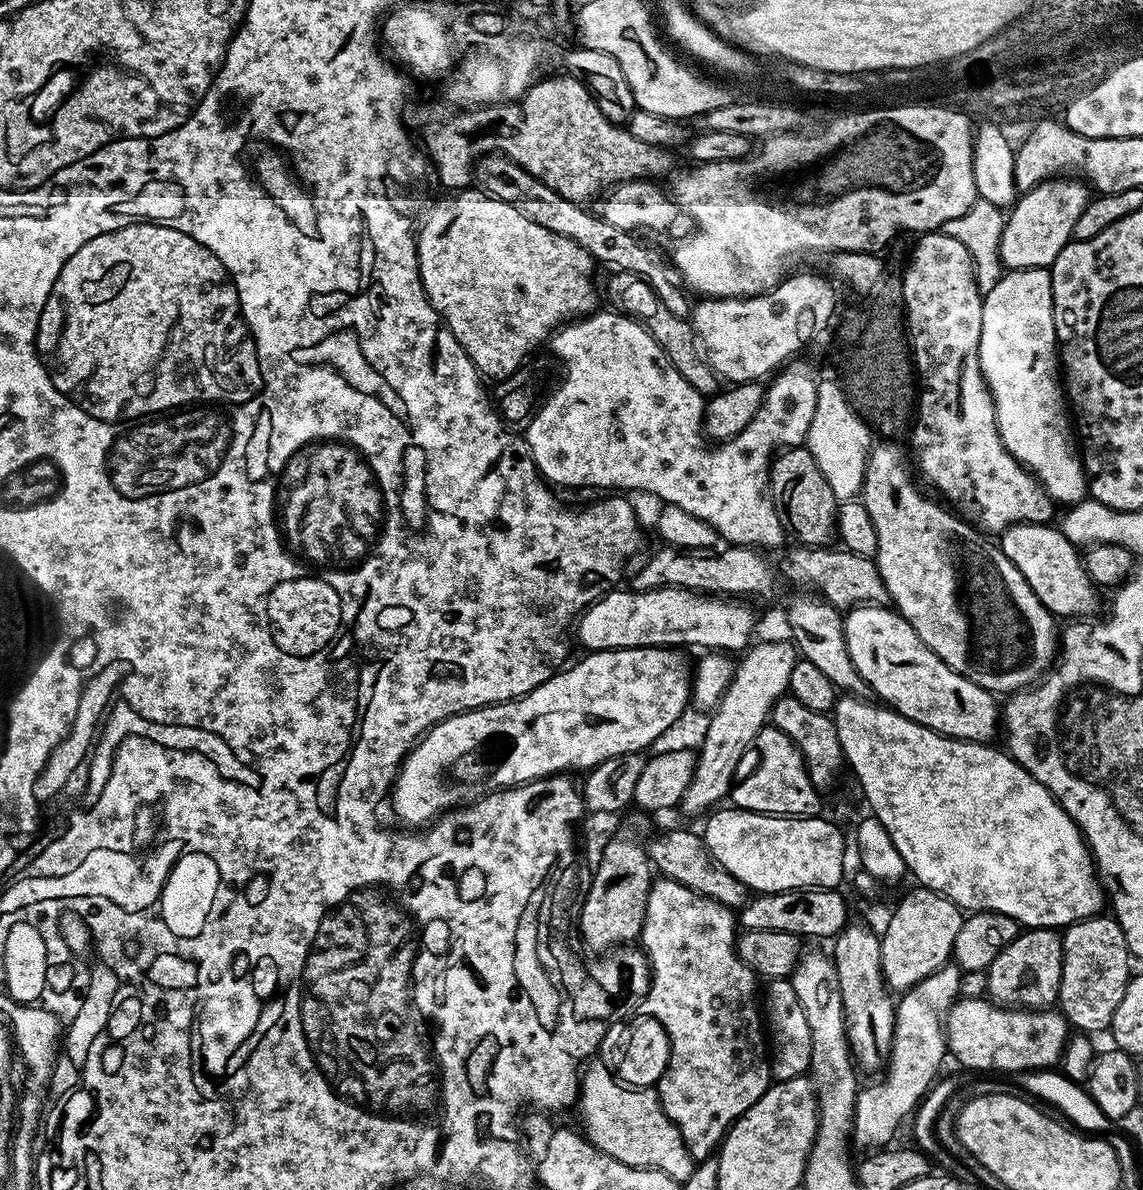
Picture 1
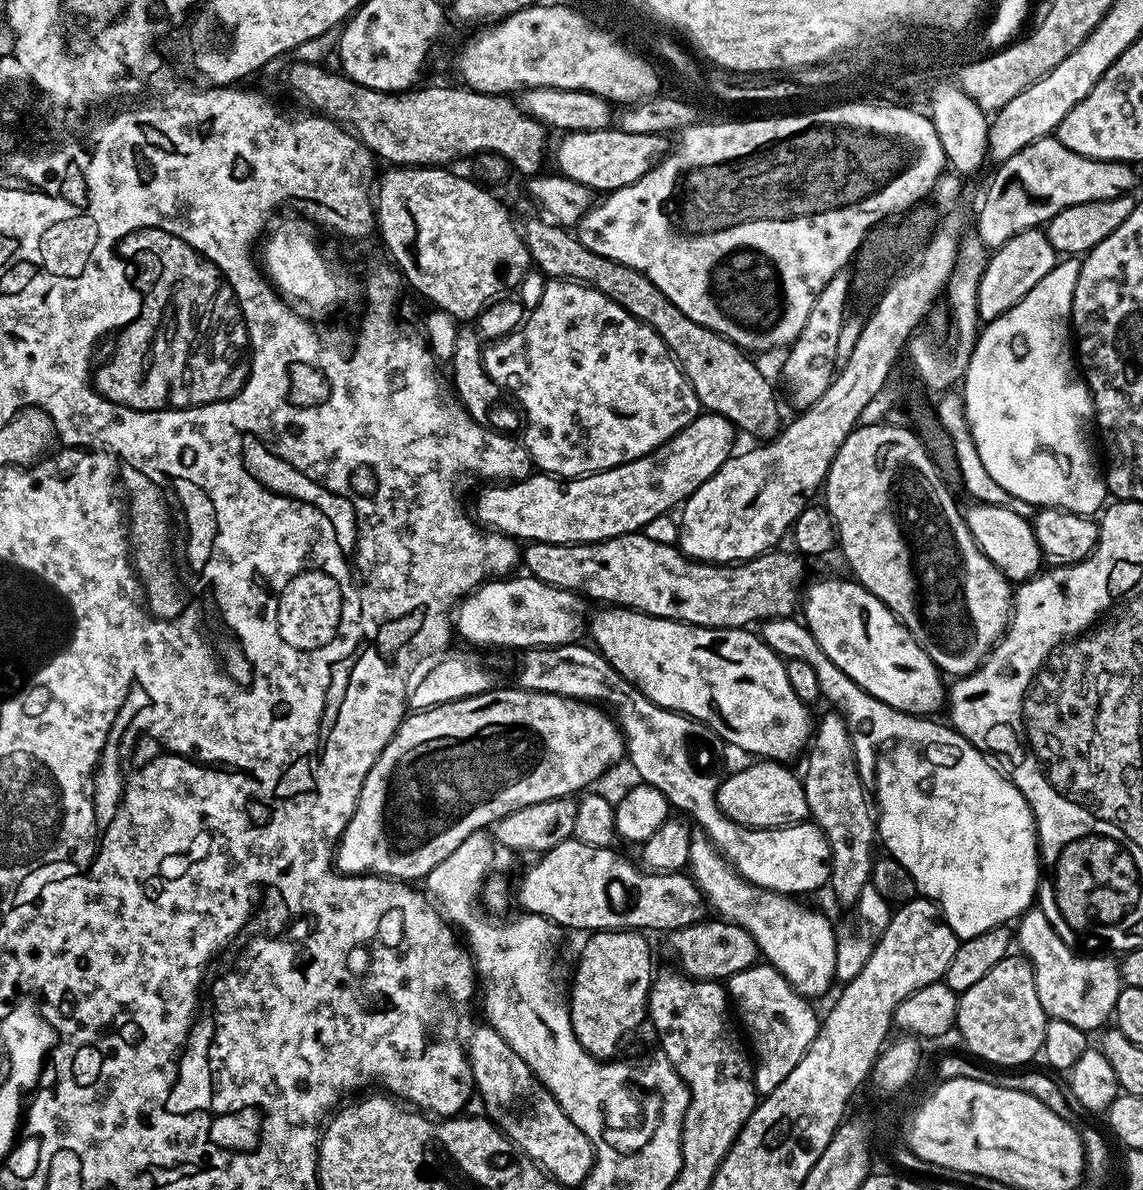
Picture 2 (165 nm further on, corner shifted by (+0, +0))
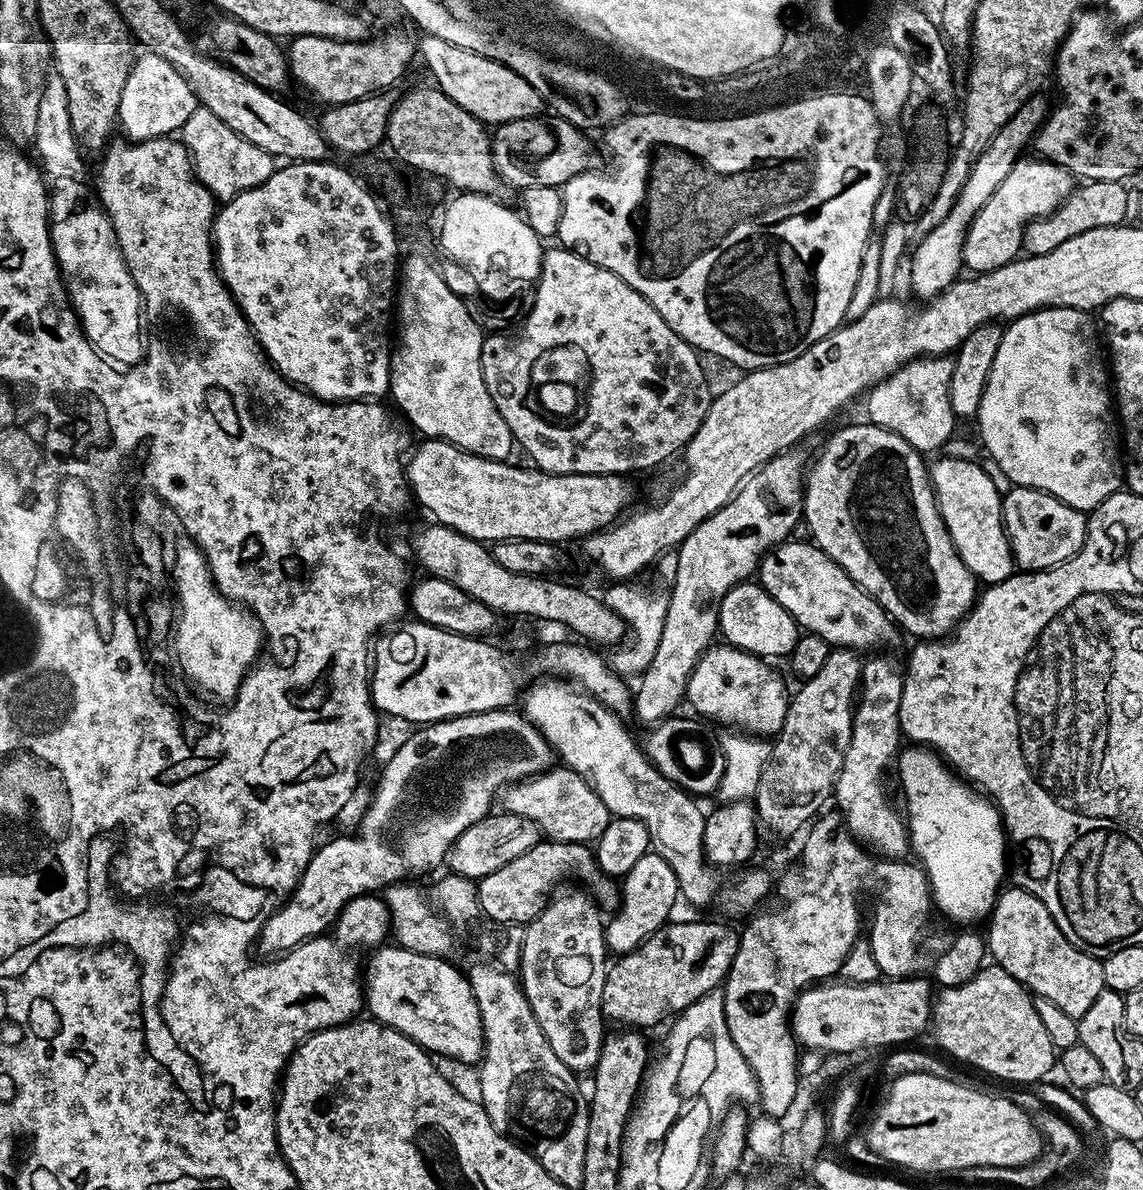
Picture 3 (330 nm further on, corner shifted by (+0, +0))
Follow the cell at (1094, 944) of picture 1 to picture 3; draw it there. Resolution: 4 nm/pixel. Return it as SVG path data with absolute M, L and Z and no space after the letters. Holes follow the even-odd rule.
M1023 886L1011 887L997 895L987 921L986 948L991 959L993 956L999 968L1023 984L1029 993L1054 1002L1062 1014L1079 1018L1090 1010L1094 998L1105 991L1101 961L1078 950L1064 937L1054 918L1050 918L1050 910L1033 892Z

